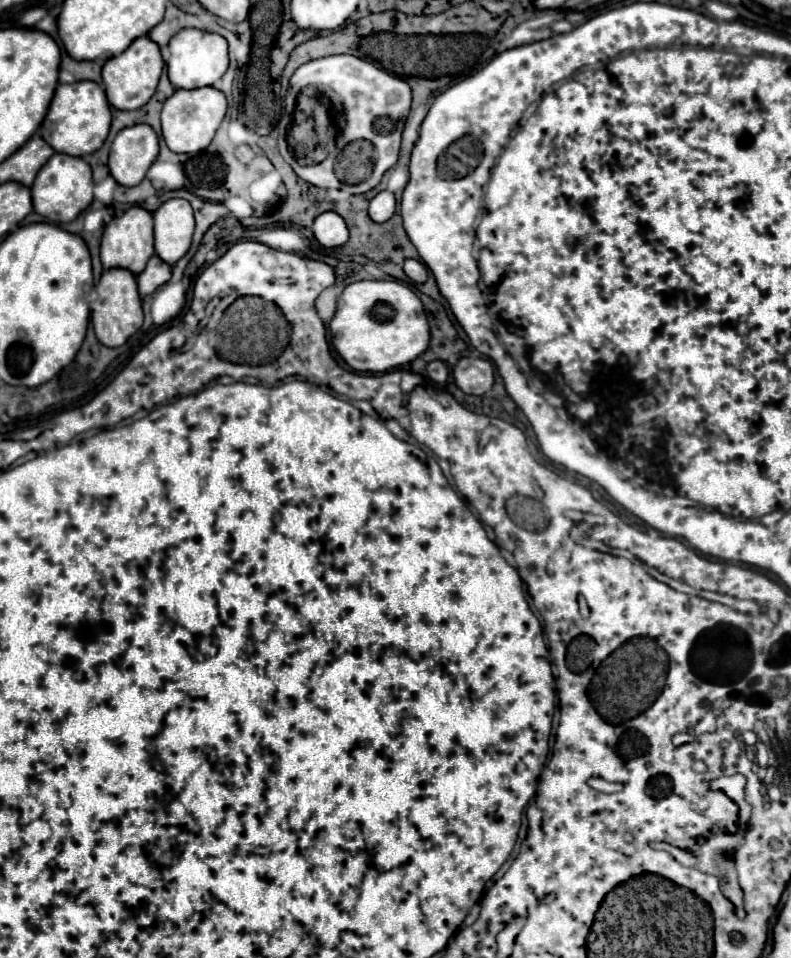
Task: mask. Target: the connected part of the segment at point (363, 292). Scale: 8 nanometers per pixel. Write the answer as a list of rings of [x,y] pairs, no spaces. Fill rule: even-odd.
[[[361,280],[345,286],[329,332],[333,348],[355,372],[387,372],[409,364],[429,346],[429,324],[421,300],[395,280]]]

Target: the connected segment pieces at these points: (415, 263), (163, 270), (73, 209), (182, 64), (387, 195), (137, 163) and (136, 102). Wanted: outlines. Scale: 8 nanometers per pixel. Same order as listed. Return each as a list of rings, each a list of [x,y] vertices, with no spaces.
[[[405,260],[405,266],[403,266],[405,274],[413,280],[413,282],[425,282],[427,280],[427,268],[419,262],[419,260]]]
[[[153,256],[147,262],[147,268],[137,276],[141,298],[153,294],[159,286],[163,286],[169,280],[171,280],[171,266],[165,264],[163,260],[159,260],[159,256]]]
[[[53,154],[51,160],[39,170],[35,184],[31,188],[31,198],[33,198],[33,210],[39,216],[47,218],[51,224],[73,222],[93,202],[91,166],[83,158]]]
[[[185,28],[183,32],[177,32],[171,38],[169,44],[169,62],[167,62],[167,74],[171,84],[179,90],[193,90],[193,88],[203,88],[203,86],[213,86],[229,66],[227,58],[227,40],[219,34],[207,34],[195,28]]]
[[[379,192],[369,204],[369,218],[373,222],[387,222],[395,214],[395,196],[391,192]]]
[[[149,124],[123,128],[109,152],[109,172],[121,186],[137,186],[159,154],[159,138]]]
[[[147,36],[137,38],[125,52],[107,60],[103,66],[101,76],[103,76],[103,86],[105,86],[109,104],[117,110],[137,110],[143,104],[147,104],[149,98],[155,94],[163,66],[165,64],[163,64],[159,46],[153,40],[149,40]]]

